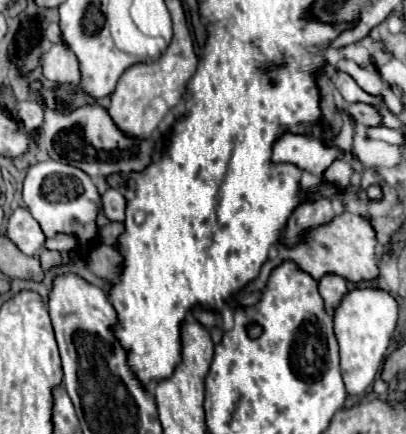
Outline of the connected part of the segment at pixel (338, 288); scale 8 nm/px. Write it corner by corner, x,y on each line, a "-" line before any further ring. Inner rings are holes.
327,274
319,280
319,294
323,296
323,302
325,302
325,310
329,314
335,312
335,308
341,304
343,296
349,292
347,288
347,282
341,278
341,276
335,276
335,274

